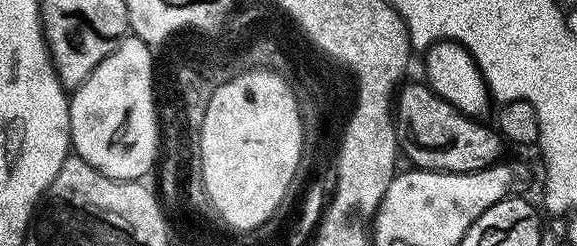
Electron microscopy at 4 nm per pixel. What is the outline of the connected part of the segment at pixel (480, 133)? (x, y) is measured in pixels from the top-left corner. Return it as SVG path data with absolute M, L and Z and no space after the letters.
M427 83L407 84L399 89L394 117L399 147L404 156L408 155L412 163L409 165L425 172L475 174L501 163L500 155L506 144L499 131L492 129L491 132L486 125L478 124L482 122L464 115L447 100L437 96Z

